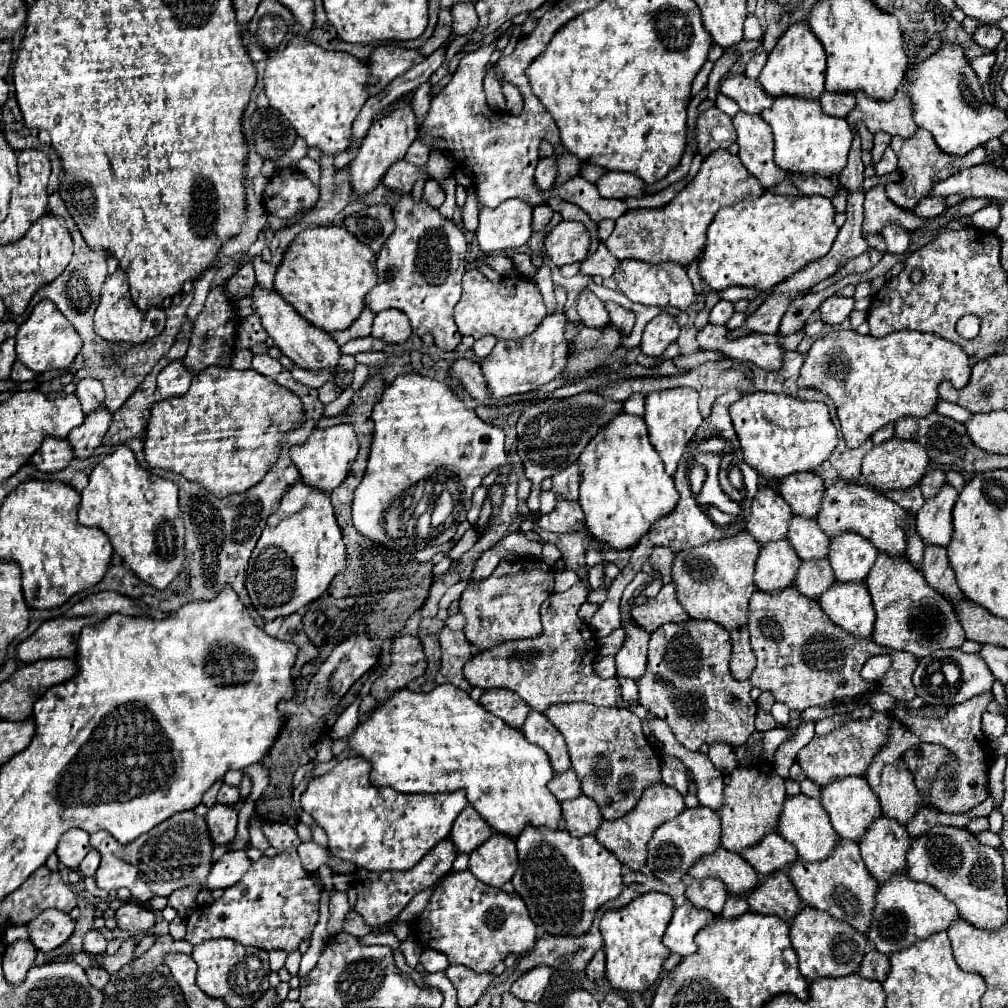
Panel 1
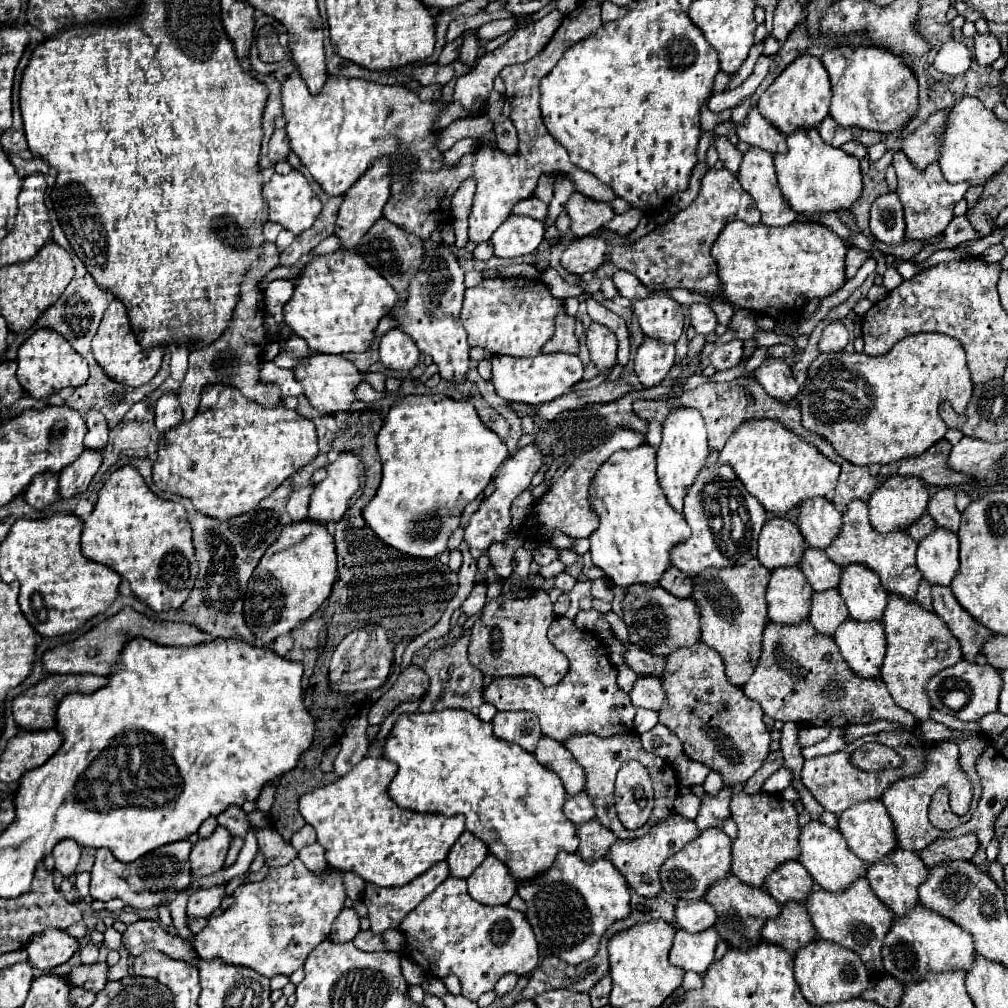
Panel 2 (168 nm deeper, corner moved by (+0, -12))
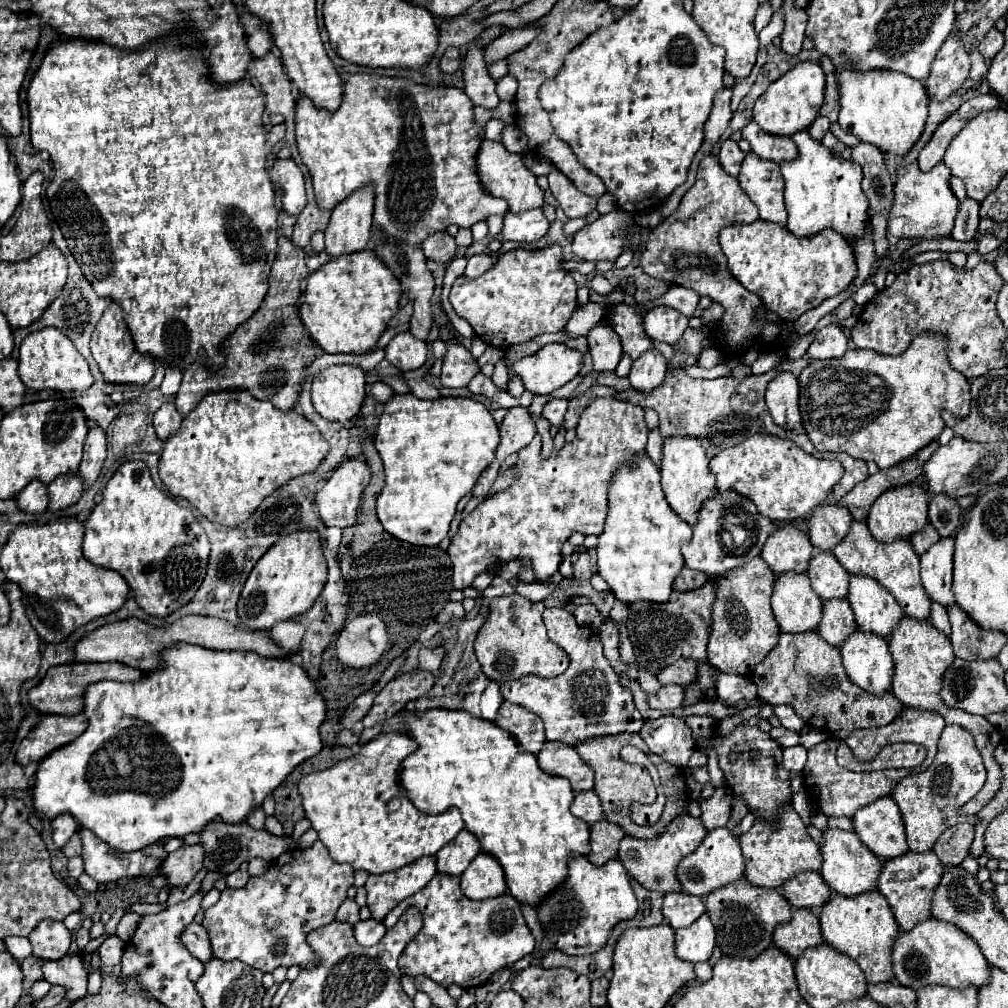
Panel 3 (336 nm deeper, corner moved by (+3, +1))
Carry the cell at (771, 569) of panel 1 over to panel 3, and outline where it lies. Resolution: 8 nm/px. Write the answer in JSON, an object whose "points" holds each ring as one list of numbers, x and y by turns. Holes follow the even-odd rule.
{"points":[[784,573,776,577,772,611,784,633,816,631,822,619,822,599,812,591,804,573]]}

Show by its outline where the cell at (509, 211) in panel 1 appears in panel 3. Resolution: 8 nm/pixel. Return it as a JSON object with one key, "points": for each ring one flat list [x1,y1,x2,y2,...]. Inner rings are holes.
{"points":[[530,209,530,211,520,211,520,213,506,213,504,219,504,229,502,229,502,237,508,241,538,241,540,237,544,237,550,229,550,221,544,217,542,209]]}

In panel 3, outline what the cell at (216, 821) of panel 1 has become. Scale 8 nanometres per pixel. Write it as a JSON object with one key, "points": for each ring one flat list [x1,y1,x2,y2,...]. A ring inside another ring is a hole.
{"points":[[192,845,180,847,178,851,170,853,160,867,160,875,166,877,170,887,180,887,188,885,200,869,202,869,202,849,198,849,198,845]]}

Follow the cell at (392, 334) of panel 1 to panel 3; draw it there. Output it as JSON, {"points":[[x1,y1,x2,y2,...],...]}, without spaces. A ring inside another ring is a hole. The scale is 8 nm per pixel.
{"points":[[410,333,396,335,386,347,386,359,402,373,420,369,428,359,428,345]]}

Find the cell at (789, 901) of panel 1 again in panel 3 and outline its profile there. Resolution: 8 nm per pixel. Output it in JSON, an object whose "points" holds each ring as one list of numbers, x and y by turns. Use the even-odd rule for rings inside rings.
{"points":[[794,909,792,921,778,925,774,931,774,945,788,957,798,959,806,949,824,943,818,915,810,909]]}

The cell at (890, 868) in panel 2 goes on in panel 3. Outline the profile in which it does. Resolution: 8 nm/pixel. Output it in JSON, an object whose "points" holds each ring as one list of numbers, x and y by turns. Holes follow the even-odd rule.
{"points":[[908,851,906,855,884,863,884,869,878,877,878,891,886,897,894,913,894,919,902,931,910,931,920,921,932,917,932,897,934,897,934,889,940,885,942,873,944,873,944,865,932,851,926,853]]}

